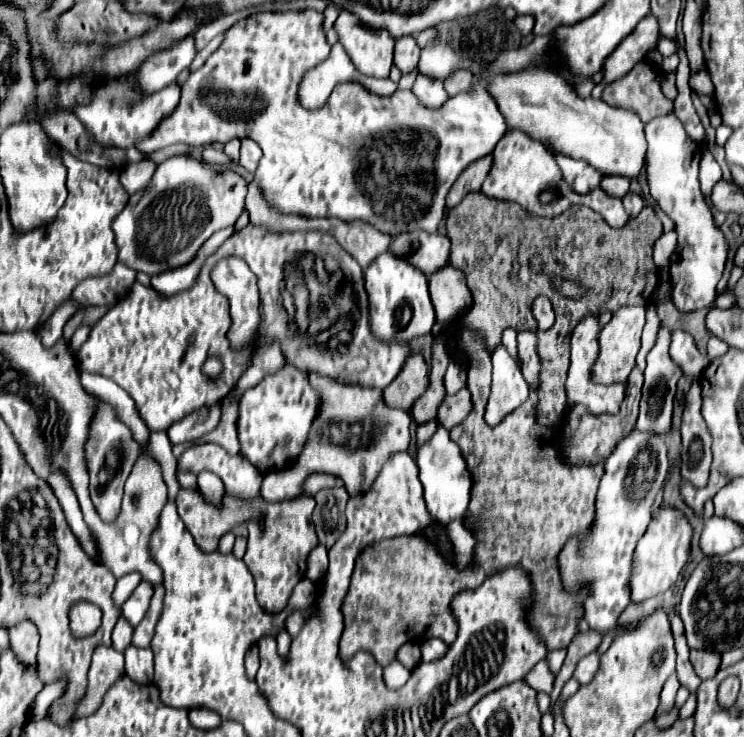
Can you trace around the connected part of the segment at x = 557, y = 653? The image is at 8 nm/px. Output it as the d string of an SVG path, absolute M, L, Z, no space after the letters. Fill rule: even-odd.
M558 649L549 651L546 661L553 673L558 673L564 663L566 658L566 649Z

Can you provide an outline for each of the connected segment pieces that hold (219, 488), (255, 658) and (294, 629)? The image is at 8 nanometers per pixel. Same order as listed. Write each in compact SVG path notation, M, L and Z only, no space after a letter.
M200 471L198 489L204 495L204 499L210 501L210 503L218 503L222 499L222 495L224 495L222 479L216 473L212 473L212 471Z
M253 645L247 651L244 658L244 665L246 673L248 673L248 677L250 677L250 679L254 679L254 677L256 677L256 671L258 671L260 667L259 650L257 645Z
M296 611L291 614L285 622L286 629L291 637L295 637L300 632L304 624L305 619L303 616L303 612L301 611Z

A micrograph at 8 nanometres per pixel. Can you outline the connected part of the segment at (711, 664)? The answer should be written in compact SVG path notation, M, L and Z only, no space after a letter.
M690 651L690 663L694 665L694 671L700 679L710 679L716 675L720 667L720 653L714 651Z

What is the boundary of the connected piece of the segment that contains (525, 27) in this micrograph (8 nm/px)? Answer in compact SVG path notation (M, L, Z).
M518 15L518 17L514 19L514 23L516 23L516 27L520 29L522 35L532 33L532 29L534 29L534 17L532 17L532 15Z

